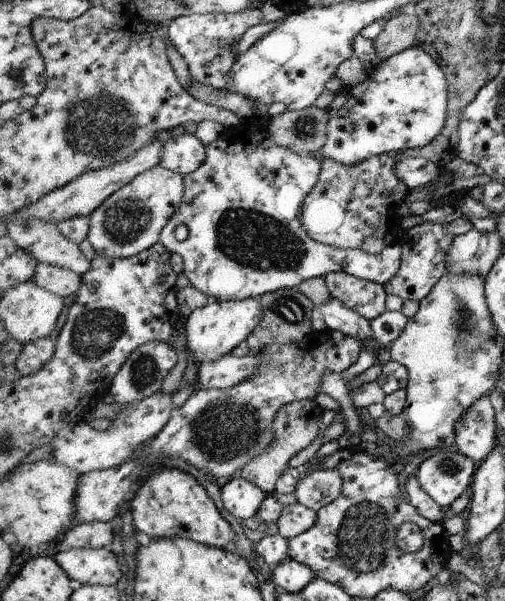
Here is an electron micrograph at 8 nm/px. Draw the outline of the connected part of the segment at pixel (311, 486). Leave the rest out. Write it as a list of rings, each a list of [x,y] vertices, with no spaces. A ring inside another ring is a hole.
[[[319,469],[298,481],[294,494],[297,503],[318,512],[340,497],[344,480],[335,469]]]

